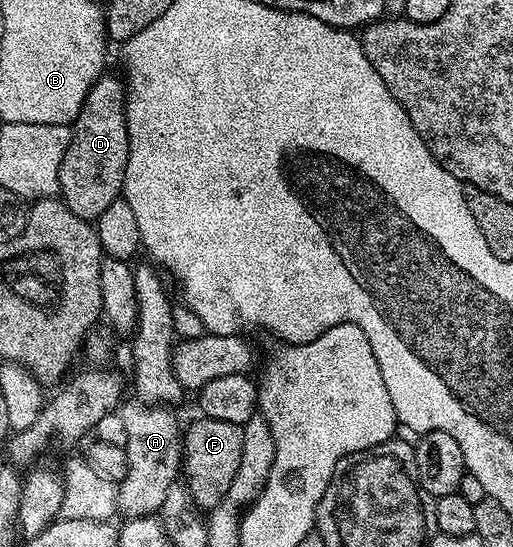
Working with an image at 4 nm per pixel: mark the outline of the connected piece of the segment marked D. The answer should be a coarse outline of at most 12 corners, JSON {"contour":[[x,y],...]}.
{"contour":[[103,74],[71,127],[59,196],[81,220],[124,193],[125,82]]}

